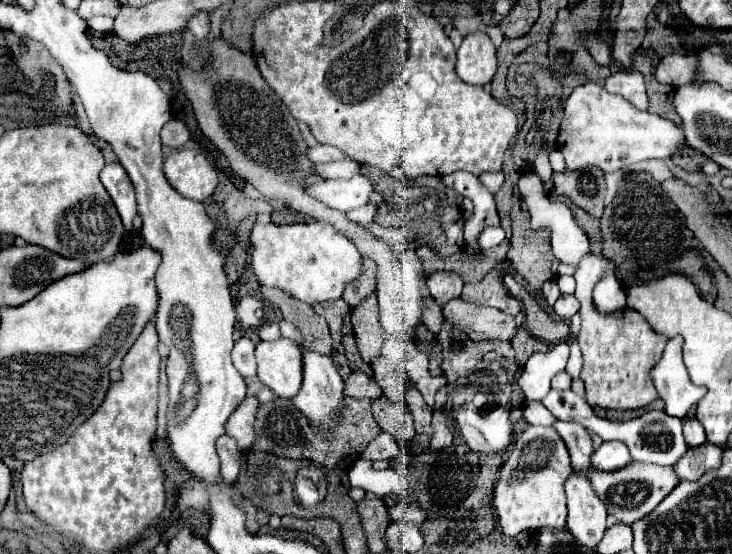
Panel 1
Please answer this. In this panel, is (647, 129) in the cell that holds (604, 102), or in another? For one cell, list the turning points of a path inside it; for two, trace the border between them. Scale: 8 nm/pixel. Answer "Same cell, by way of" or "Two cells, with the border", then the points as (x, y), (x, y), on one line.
Same cell, by way of (625, 134)

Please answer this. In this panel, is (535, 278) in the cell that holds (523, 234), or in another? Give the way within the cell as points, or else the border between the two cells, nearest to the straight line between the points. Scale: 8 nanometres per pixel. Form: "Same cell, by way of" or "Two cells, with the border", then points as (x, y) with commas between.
Same cell, by way of (541, 263)

